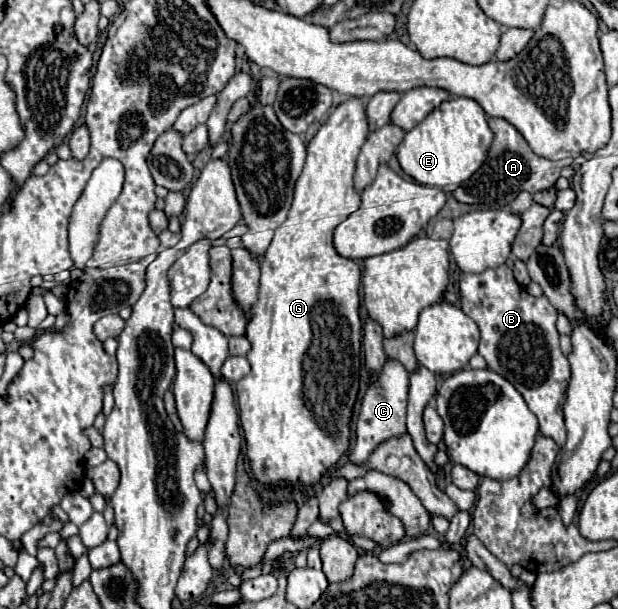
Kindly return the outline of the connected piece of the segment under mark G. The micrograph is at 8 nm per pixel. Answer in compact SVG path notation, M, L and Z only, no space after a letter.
M347 98L337 104L317 134L307 142L307 160L299 180L287 220L275 230L275 238L261 260L259 300L247 322L251 352L247 360L251 372L237 382L239 420L247 438L247 456L255 478L263 484L283 482L305 490L319 482L323 472L337 464L349 448L349 420L359 390L359 266L337 254L333 230L361 204L361 194L353 186L355 160L369 136L365 104L361 98Z

